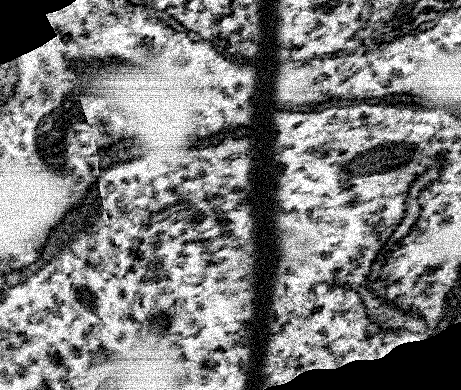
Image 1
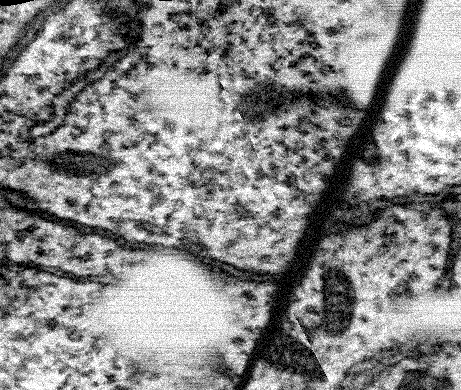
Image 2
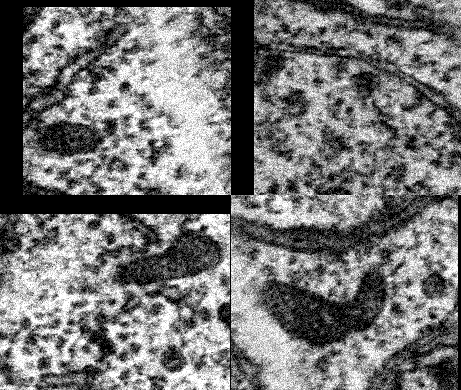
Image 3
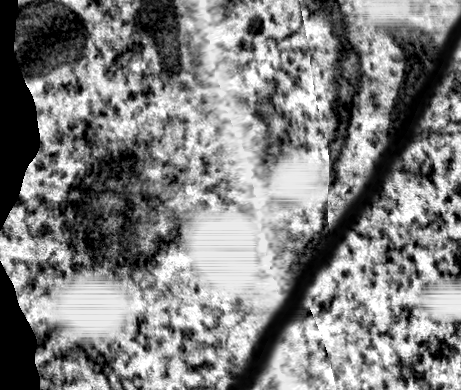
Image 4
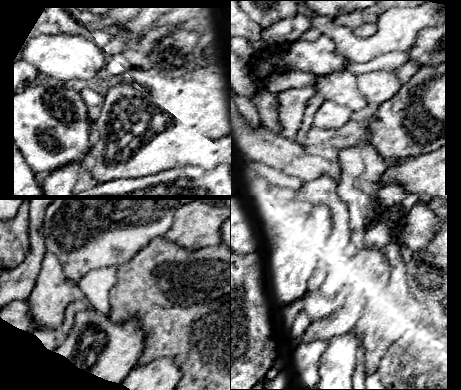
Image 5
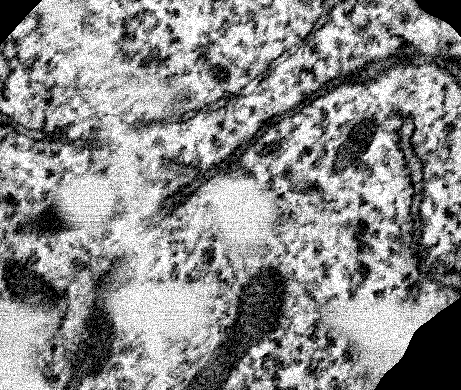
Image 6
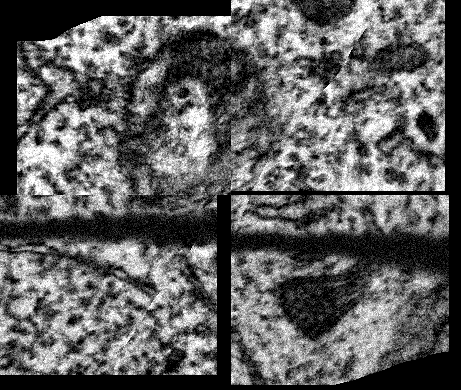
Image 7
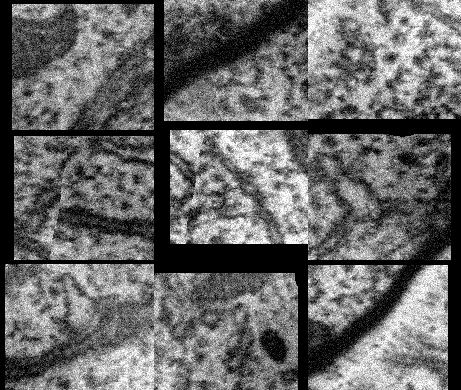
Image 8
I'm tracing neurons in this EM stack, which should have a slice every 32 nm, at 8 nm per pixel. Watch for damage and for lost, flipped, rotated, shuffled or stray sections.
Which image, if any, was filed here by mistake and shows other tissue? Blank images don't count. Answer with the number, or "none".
5

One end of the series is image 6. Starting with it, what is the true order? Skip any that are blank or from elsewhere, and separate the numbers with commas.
6, 2, 1, 3, 4, 8, 7

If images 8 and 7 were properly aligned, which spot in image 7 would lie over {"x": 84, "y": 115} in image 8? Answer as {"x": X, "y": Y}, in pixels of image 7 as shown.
{"x": 379, "y": 358}

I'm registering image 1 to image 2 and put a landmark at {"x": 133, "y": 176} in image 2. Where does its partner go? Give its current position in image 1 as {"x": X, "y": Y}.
{"x": 304, "y": 172}

